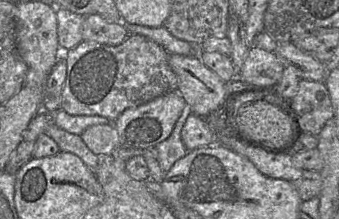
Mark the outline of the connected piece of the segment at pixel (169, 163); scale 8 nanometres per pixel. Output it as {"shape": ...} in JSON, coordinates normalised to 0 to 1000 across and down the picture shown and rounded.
{"shape":[[[546,475],[501,621],[454,676],[463,731],[484,785],[499,781],[522,731],[558,694],[537,648],[534,598],[560,521],[566,521],[566,498]]]}

